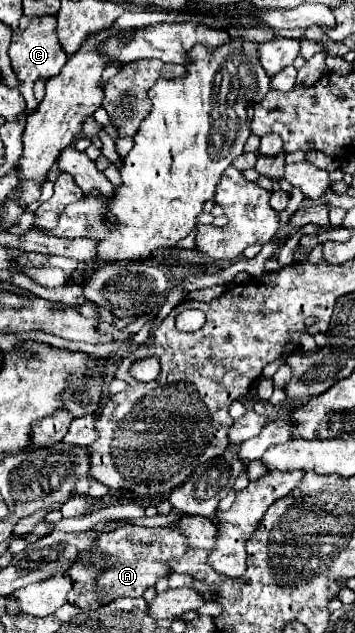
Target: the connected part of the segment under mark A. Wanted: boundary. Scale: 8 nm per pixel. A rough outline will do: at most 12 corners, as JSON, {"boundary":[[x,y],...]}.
{"boundary":[[126,525],[74,559],[68,601],[142,597],[188,551],[172,527]]}

